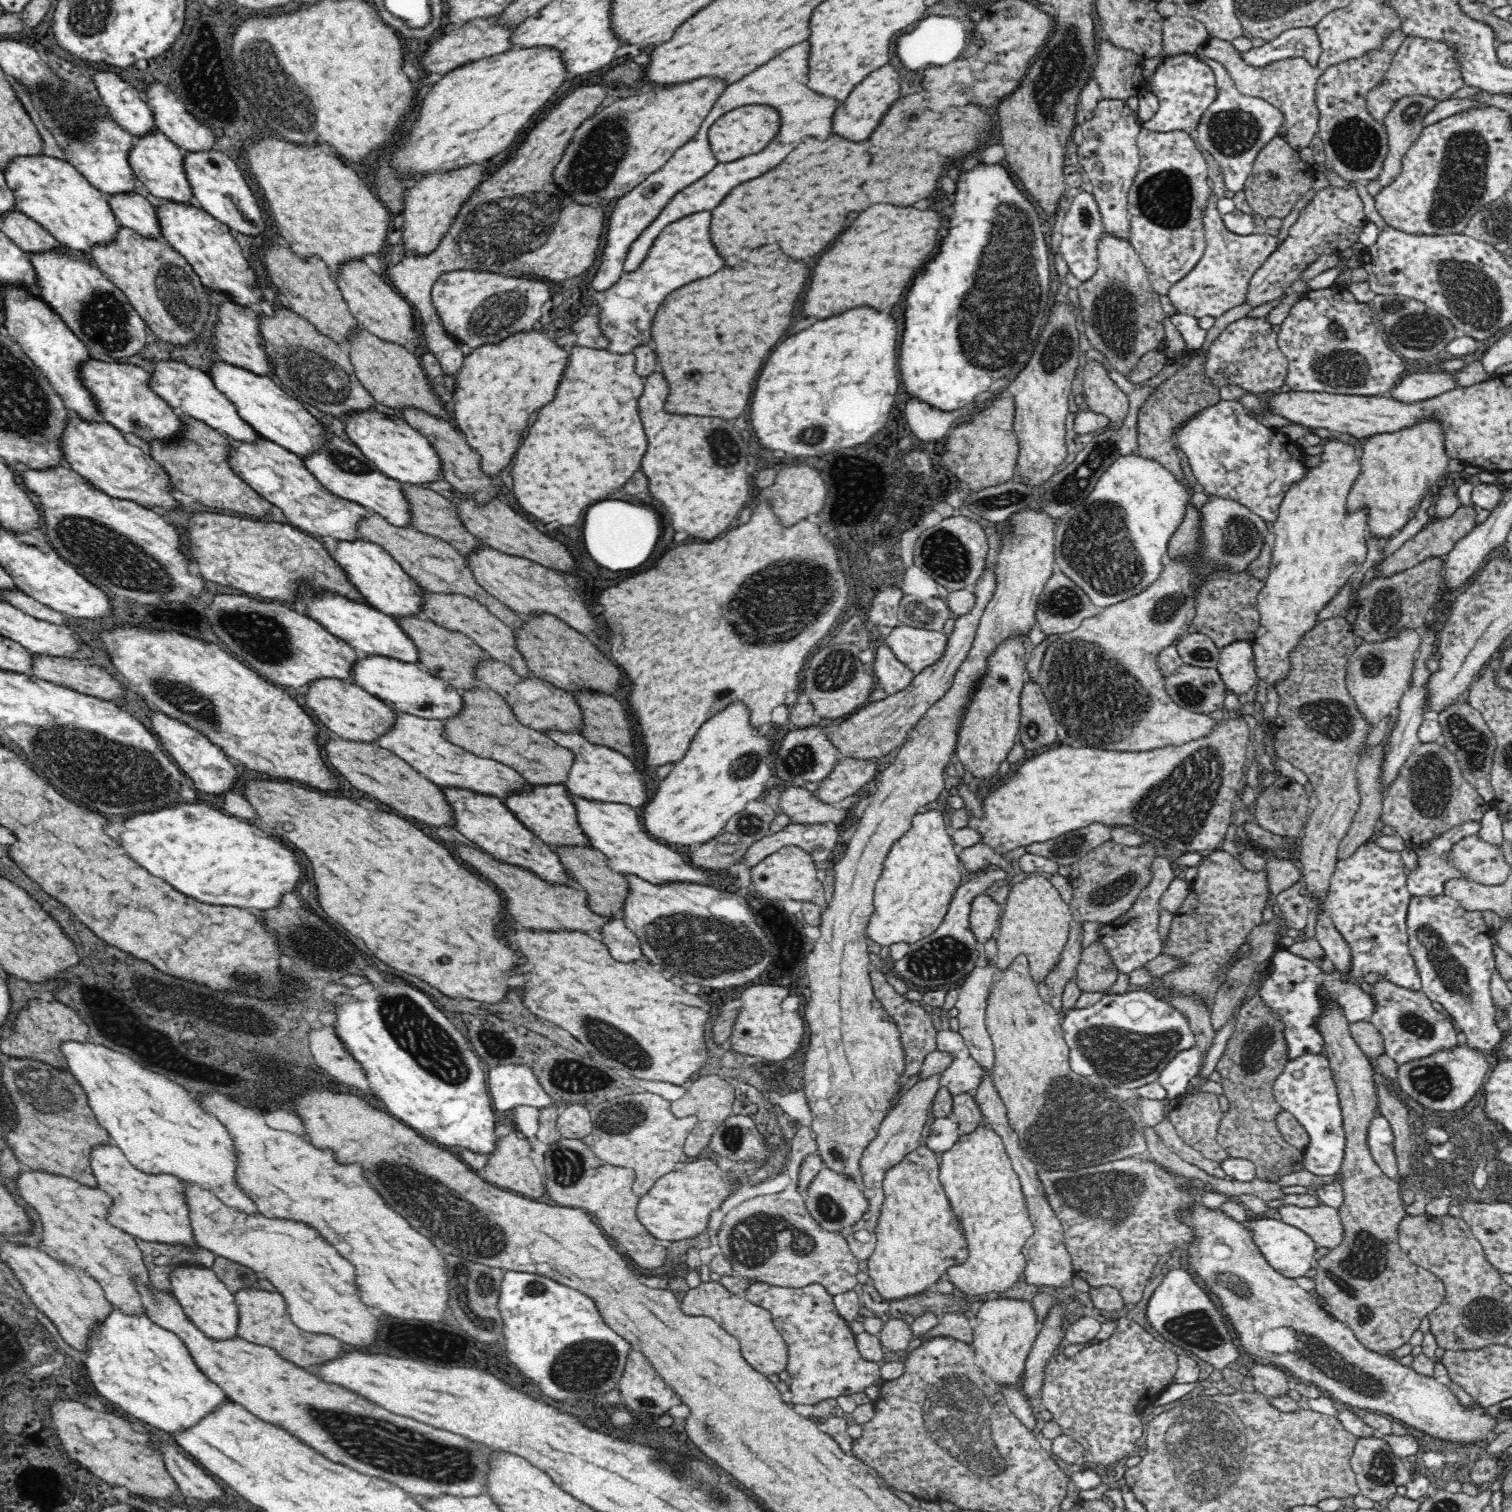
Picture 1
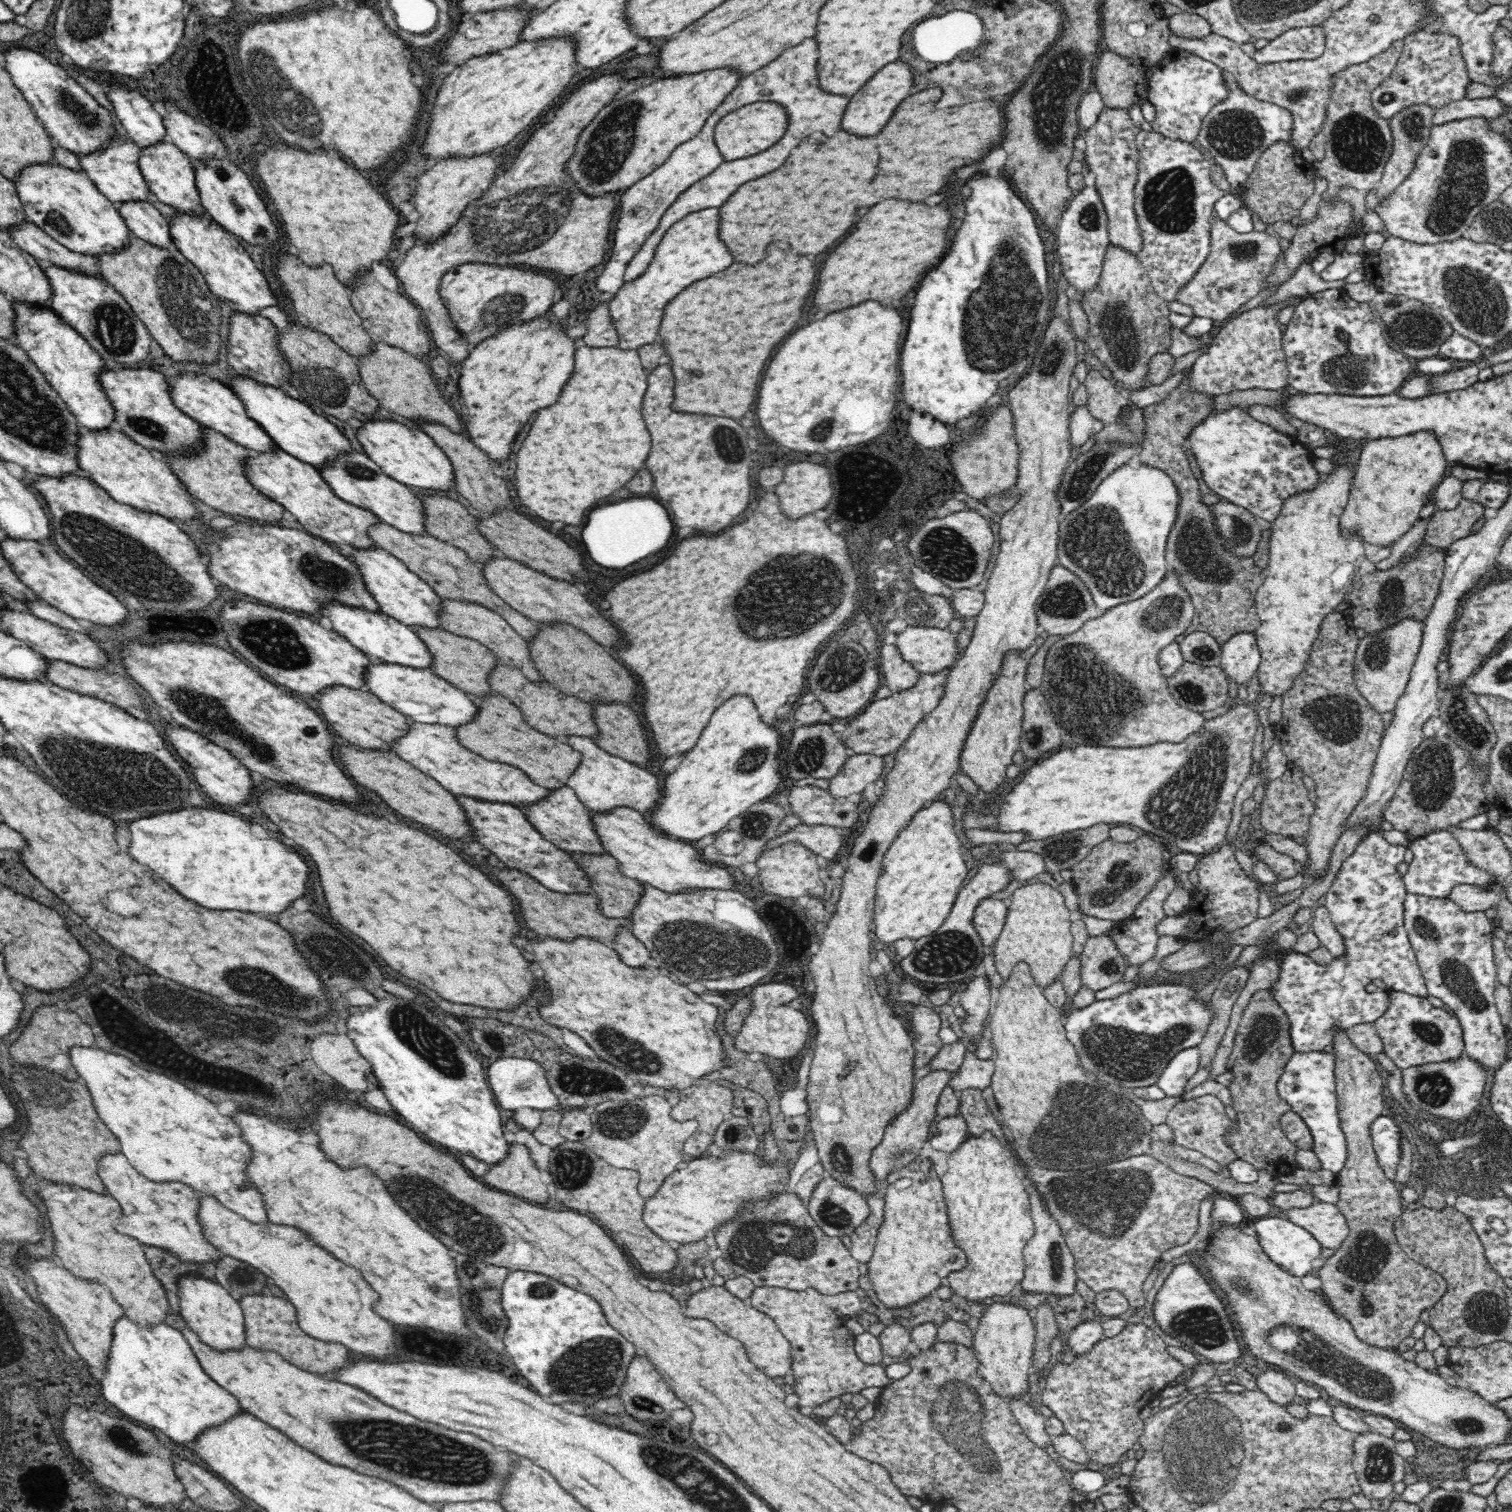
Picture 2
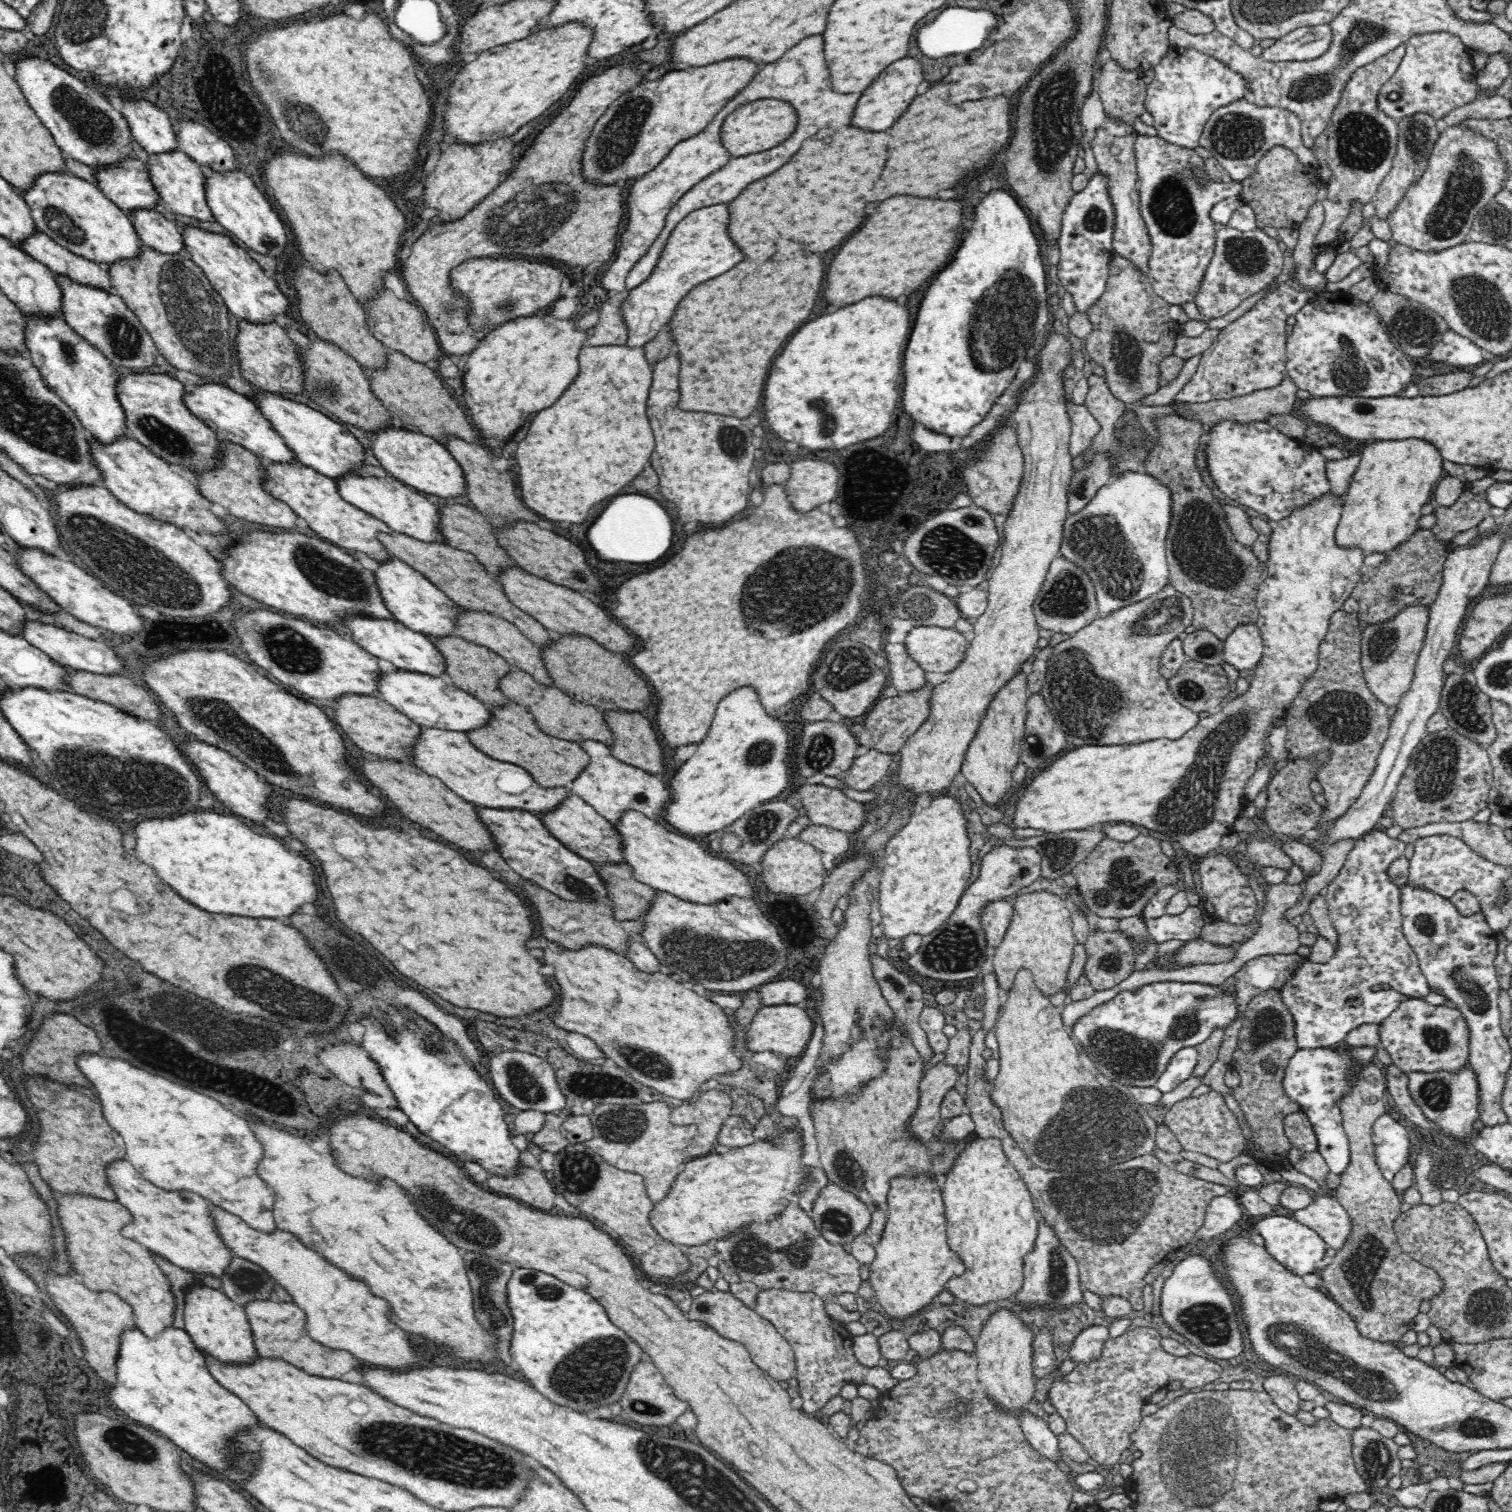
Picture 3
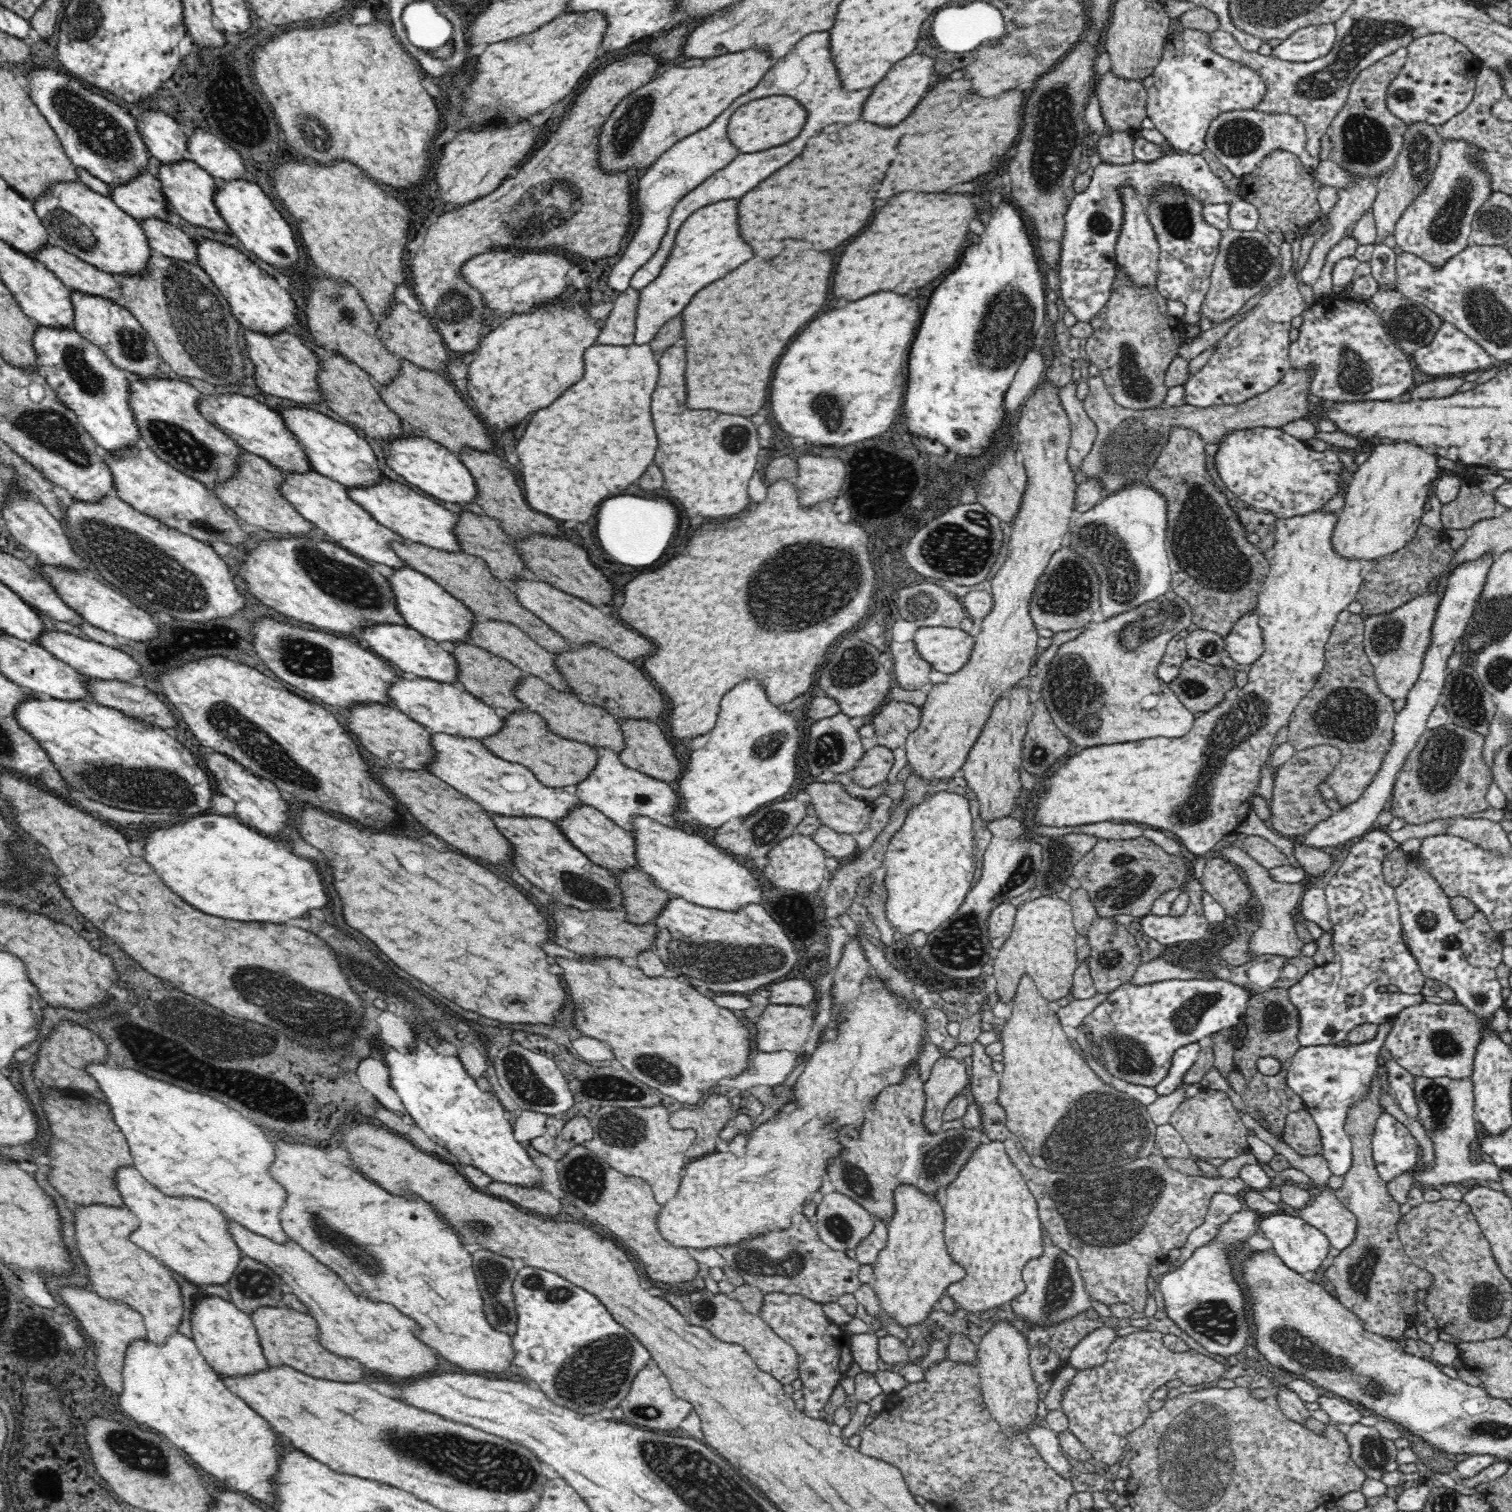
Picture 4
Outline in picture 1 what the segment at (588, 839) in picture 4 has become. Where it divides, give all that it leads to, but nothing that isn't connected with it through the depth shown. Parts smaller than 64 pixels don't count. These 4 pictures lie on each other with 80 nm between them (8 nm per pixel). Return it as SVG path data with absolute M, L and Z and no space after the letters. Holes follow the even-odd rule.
M528 784L526 790L514 792L506 798L502 798L502 802L512 815L530 830L533 835L542 839L549 846L552 845L572 845L580 847L590 846L586 835L582 833L578 819L576 819L576 807L570 801L568 793L566 793L567 785L564 784Z

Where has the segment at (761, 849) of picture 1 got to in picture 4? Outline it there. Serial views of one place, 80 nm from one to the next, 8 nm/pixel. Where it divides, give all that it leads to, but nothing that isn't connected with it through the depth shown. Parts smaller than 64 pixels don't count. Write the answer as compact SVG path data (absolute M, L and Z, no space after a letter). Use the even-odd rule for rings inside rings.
M821 825L816 832L809 835L815 844L818 844L824 851L828 851L837 860L844 860L845 858L852 858L853 854L859 848L855 835L836 832L829 826Z

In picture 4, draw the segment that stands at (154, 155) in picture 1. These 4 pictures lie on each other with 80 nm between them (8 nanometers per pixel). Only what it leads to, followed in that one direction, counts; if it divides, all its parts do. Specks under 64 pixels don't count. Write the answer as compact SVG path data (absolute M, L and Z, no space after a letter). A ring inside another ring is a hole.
M187 158L166 162L166 164L160 161L157 179L160 181L160 187L162 187L162 194L166 202L184 220L187 220L190 224L196 224L196 226L210 228L212 231L223 232L224 234L231 233L230 229L226 227L226 222L214 207L216 179L207 170Z

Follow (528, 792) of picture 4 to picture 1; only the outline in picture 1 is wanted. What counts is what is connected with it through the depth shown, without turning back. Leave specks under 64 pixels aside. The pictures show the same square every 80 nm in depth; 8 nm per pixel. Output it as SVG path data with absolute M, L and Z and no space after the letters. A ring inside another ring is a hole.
M395 712L391 728L375 741L378 746L392 751L406 761L416 772L438 786L457 786L502 799L514 792L526 790L529 782L514 769L497 760L476 756L470 751L452 744L442 735L444 724L440 720L420 718L408 713Z

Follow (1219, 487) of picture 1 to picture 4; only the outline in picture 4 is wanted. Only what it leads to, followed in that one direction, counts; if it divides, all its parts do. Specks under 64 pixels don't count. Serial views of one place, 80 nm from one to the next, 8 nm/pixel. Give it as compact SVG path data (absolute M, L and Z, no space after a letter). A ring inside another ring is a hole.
M1254 426L1254 428L1230 430L1216 444L1218 449L1213 462L1226 488L1238 498L1240 505L1266 511L1277 520L1315 512L1336 492L1346 491L1347 485L1338 484L1338 470L1342 468L1342 462L1338 459L1336 450L1330 447L1325 447L1323 450L1309 447L1279 428Z

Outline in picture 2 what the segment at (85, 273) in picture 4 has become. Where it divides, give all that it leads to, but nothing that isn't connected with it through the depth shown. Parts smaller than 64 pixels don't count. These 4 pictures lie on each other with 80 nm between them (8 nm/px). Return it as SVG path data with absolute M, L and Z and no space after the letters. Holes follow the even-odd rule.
M22 220L20 224L10 226L8 232L16 245L38 262L101 277L97 257L71 252L30 220Z

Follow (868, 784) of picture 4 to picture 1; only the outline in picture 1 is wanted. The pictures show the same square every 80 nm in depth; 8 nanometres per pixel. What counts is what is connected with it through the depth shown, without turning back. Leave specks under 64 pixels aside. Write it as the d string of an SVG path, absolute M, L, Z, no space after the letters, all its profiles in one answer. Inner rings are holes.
M841 759L832 768L830 775L818 782L814 795L824 804L832 804L853 796L877 775L876 764L871 759Z

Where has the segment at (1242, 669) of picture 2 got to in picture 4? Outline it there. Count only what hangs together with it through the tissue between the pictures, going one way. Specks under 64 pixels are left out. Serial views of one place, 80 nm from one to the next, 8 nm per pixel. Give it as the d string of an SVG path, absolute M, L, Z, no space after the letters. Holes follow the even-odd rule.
M1252 611L1238 619L1225 636L1228 656L1242 666L1254 664L1263 654L1263 632L1258 624L1258 612Z

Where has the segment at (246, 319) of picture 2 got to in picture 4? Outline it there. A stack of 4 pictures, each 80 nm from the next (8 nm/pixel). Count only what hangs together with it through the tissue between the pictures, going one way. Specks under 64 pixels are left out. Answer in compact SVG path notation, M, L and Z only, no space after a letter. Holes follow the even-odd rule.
M244 330L245 350L247 358L254 364L254 379L257 387L266 394L288 398L304 404L320 404L322 393L318 387L317 375L319 370L318 357L306 347L299 336L286 330L266 334L257 330Z

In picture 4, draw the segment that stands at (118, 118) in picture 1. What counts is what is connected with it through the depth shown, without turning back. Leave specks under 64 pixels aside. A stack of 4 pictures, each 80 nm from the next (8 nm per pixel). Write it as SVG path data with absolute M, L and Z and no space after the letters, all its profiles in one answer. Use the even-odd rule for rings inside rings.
M143 110L141 114L132 117L136 118L134 120L136 131L142 137L146 150L154 158L166 164L188 157L186 150L188 137L178 129L178 124L170 116L154 110Z

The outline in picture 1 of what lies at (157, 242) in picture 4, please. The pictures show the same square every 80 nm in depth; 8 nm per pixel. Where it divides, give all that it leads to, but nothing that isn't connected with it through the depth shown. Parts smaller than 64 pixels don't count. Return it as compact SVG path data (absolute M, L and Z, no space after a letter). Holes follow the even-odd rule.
M134 192L106 195L108 195L108 205L121 226L131 228L146 238L164 240L154 207L143 195Z

